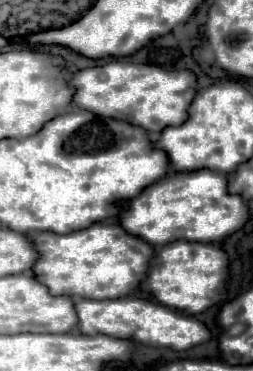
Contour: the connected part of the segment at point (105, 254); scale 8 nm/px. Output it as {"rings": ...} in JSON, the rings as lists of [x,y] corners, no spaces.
{"rings":[[[98,222],[86,230],[70,234],[34,232],[28,236],[38,252],[32,274],[54,296],[76,298],[120,298],[140,286],[148,274],[148,264],[154,254],[152,246],[128,234],[116,222]]]}

